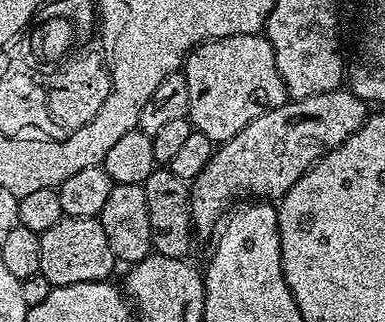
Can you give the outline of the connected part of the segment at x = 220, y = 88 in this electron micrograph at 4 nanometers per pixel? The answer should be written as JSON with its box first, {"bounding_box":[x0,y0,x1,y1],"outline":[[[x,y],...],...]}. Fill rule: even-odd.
{"bounding_box":[182,33,289,143],"outline":[[[263,33],[235,34],[225,38],[211,38],[195,46],[184,60],[182,72],[186,76],[186,84],[190,91],[190,108],[187,119],[193,130],[202,132],[212,143],[229,142],[250,120],[258,120],[266,111],[278,108],[289,101],[288,89],[278,72],[278,60],[270,40]]]}

